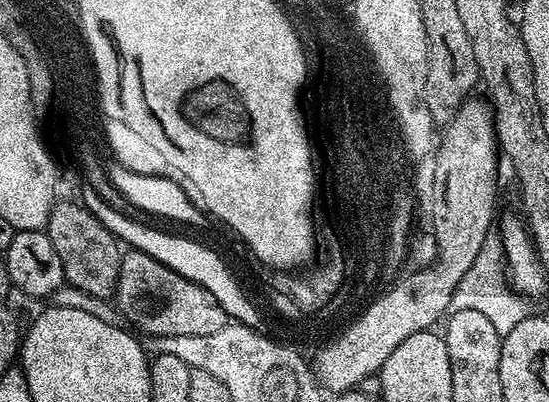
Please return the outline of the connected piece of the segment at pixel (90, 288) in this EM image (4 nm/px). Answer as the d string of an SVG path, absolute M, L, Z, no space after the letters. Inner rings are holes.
M71 198L56 199L47 219L47 237L53 242L53 250L57 250L57 258L61 258L64 281L85 294L110 301L119 277L121 244L82 203L73 201Z

